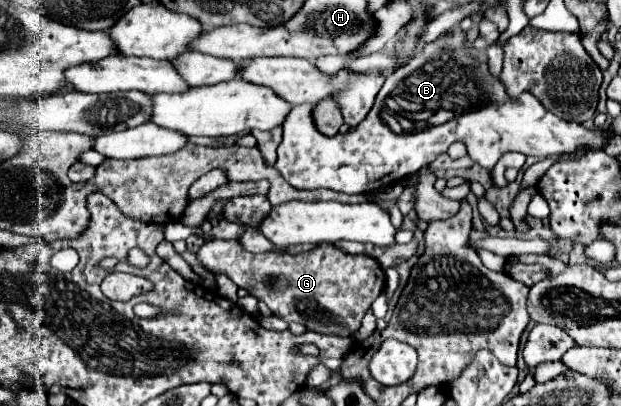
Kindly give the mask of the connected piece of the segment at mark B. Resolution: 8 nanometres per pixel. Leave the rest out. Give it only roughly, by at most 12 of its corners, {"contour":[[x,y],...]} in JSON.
{"contour":[[449,29],[327,137],[283,121],[295,189],[371,193],[463,141],[491,175],[605,135],[511,97]]}

